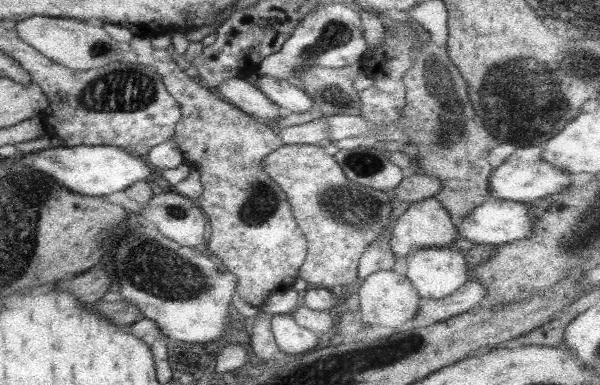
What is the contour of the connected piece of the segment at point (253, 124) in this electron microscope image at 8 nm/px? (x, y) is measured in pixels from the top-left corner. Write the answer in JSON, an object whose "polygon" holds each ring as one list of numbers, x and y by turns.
{"polygon":[[132,35,129,44,141,64,151,64,156,68,155,74,161,77,164,88,180,105,180,118,174,128,173,140,181,155,199,172,202,192,196,196,195,201,210,224,207,248,210,254,220,260,220,267,236,277,235,291,243,302,251,307,260,307,270,294,282,294,291,288,307,251,304,235,295,224,286,195,260,165,264,156,282,146,282,141,261,120,247,115,238,107,220,99,213,90,200,86,194,79,186,76,165,49,150,46,148,36]]}

